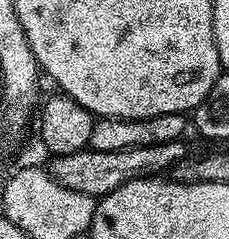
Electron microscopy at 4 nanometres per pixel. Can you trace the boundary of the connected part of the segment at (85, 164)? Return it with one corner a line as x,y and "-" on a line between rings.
178,139
174,142
162,142
162,146
134,146
130,150
94,150
87,147
74,154
52,156
49,164
46,164
46,170
58,182
62,182
62,186
70,186
70,190
99,198
131,180
167,173
174,162
189,155
190,148
184,143
183,139

